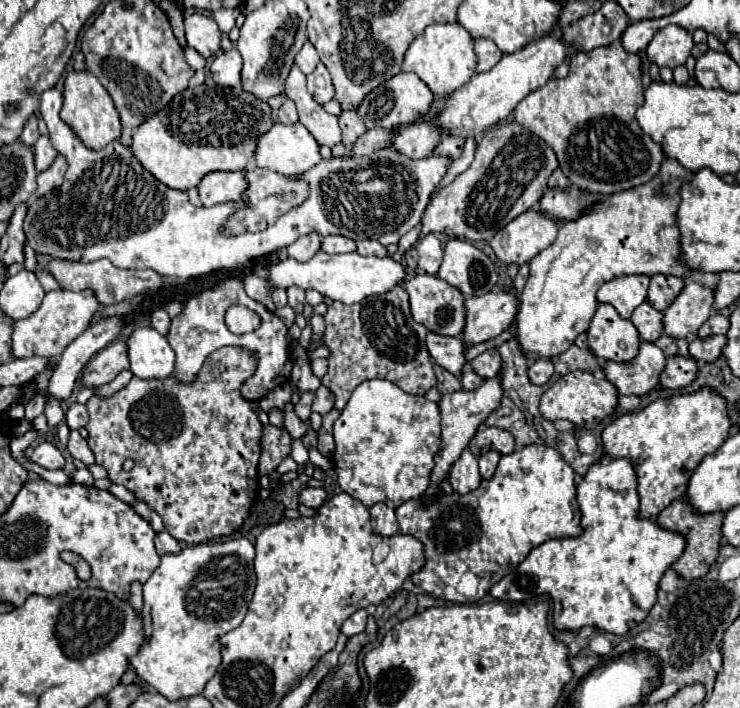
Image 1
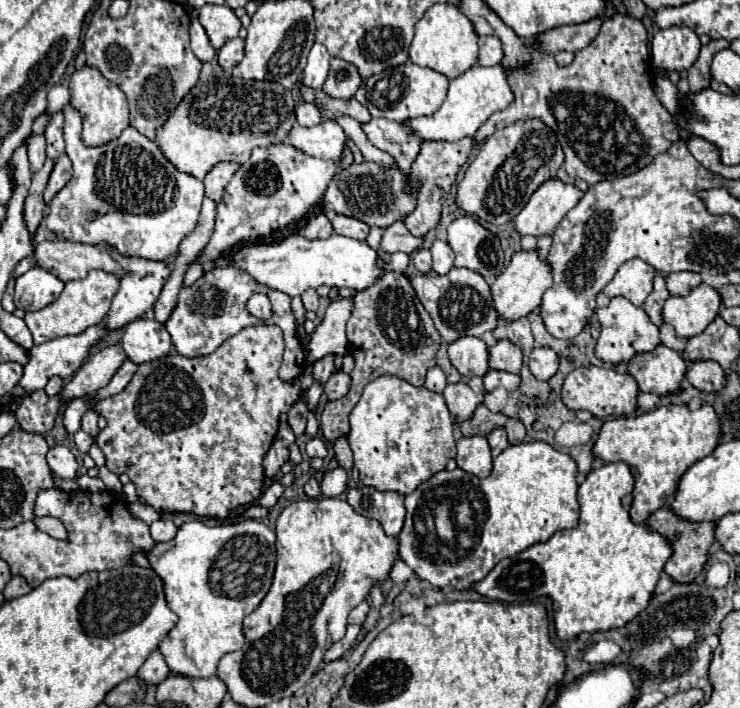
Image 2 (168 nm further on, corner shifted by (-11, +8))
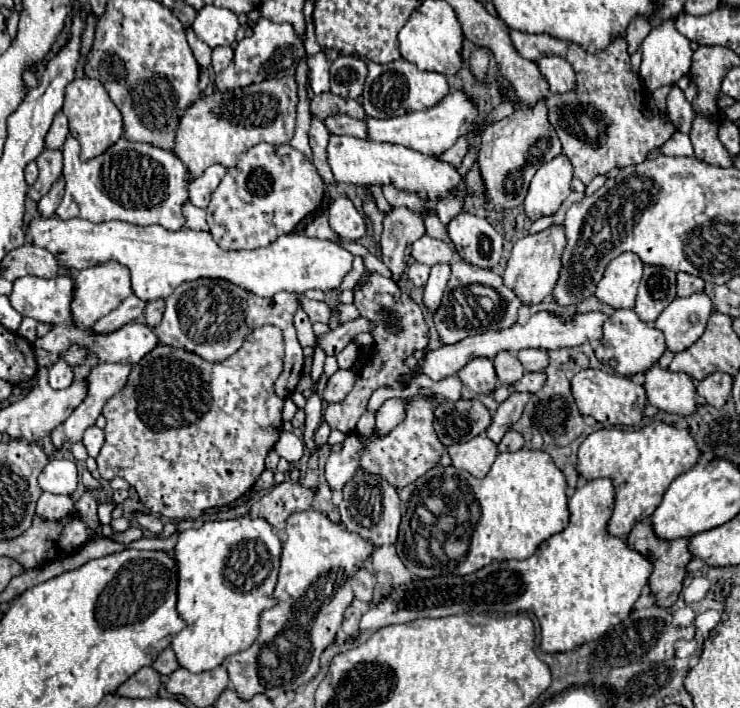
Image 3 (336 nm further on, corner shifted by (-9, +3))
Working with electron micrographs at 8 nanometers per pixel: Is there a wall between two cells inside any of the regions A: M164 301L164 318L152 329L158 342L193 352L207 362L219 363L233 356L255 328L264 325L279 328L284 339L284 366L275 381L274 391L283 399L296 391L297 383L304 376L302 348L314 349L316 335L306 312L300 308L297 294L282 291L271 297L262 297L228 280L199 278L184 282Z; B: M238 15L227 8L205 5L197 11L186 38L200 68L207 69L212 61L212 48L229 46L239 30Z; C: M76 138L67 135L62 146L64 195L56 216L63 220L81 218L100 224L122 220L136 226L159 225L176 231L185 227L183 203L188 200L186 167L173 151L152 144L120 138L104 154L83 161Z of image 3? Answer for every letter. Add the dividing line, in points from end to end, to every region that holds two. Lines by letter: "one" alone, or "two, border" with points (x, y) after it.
A: two, border (299, 307), (294, 314), (293, 324), (298, 342), (302, 347)
B: two, border (192, 27), (192, 30), (211, 49)
C: one

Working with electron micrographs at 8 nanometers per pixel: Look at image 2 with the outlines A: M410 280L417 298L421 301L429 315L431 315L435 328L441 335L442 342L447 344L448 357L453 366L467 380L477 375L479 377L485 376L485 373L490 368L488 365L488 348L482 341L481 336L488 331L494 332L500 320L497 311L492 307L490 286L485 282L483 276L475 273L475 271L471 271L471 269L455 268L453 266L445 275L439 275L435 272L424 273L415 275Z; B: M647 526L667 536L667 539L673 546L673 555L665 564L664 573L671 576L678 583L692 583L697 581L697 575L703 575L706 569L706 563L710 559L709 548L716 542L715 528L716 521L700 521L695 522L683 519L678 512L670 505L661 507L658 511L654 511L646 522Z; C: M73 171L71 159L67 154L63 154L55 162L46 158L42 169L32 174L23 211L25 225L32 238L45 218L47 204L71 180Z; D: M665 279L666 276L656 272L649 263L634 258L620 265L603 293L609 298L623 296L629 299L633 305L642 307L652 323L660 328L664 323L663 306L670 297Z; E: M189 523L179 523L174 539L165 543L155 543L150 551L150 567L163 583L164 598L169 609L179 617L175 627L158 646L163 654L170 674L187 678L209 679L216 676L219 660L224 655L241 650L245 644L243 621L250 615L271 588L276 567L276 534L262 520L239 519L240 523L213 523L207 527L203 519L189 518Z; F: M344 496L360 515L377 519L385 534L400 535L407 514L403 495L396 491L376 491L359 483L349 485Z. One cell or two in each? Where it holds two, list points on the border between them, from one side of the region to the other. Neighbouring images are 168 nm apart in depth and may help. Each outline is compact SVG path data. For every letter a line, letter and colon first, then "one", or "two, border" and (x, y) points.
A: two, border (480, 338), (471, 334), (464, 334), (447, 344)
B: one
C: two, border (54, 162), (42, 195), (46, 205)
D: two, border (656, 272), (652, 282), (652, 289), (644, 299), (642, 306)
E: one
F: one

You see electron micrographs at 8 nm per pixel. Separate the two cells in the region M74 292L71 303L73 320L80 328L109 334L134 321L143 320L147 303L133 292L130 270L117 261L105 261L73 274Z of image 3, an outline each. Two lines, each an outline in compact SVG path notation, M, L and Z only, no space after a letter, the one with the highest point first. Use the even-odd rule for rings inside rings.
M105 261L96 266L90 266L73 274L74 292L71 303L73 320L80 328L90 328L103 318L117 309L123 300L133 294L131 287L130 270L127 266L119 264L117 261Z
M133 293L126 300L123 300L123 303L117 309L100 318L92 326L92 330L100 334L109 334L109 332L114 332L121 326L125 326L125 324L143 320L146 307L147 303Z

